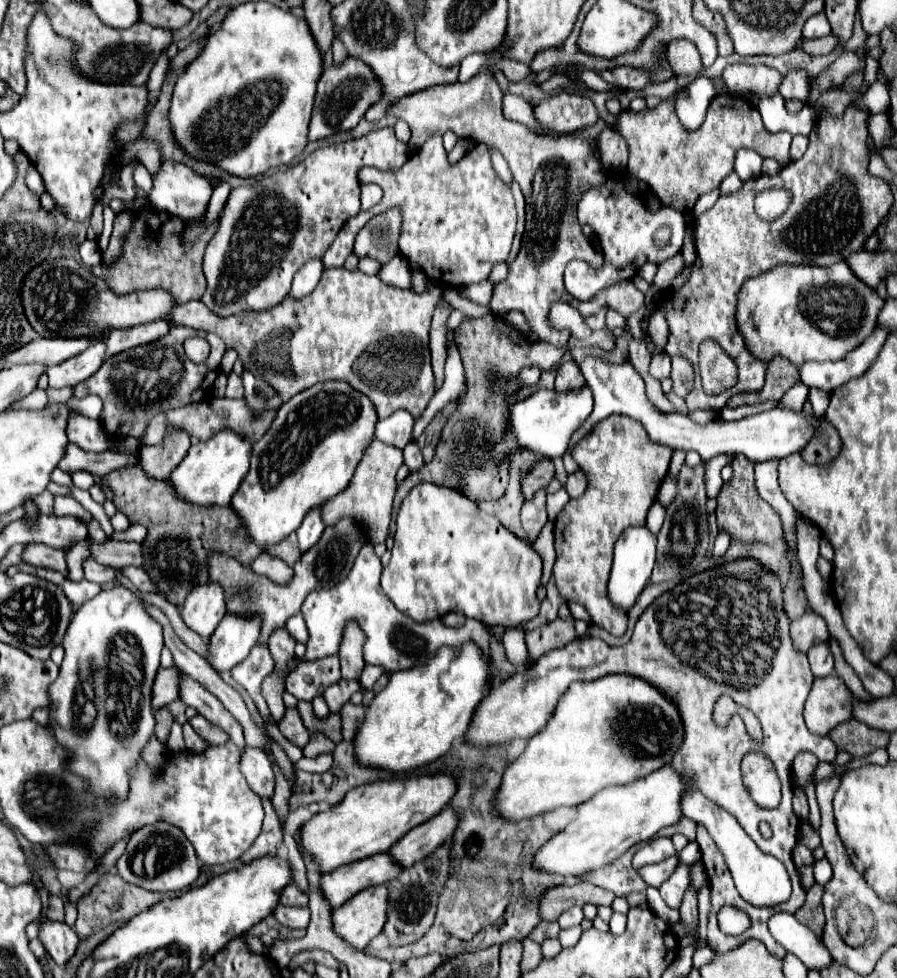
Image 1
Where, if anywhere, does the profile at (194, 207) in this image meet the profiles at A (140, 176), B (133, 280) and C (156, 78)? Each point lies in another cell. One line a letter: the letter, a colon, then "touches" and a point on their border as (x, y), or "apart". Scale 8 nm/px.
A: touches (152, 184)
B: touches (169, 214)
C: apart

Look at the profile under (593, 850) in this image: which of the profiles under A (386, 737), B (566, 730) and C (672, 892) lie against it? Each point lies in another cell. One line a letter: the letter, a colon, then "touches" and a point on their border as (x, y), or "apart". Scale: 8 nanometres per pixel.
A: apart
B: touches (609, 786)
C: apart

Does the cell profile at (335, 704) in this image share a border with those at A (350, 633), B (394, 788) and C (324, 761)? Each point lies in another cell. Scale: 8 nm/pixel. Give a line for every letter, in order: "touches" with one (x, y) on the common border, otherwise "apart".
A: touches (349, 679)
B: apart
C: apart

